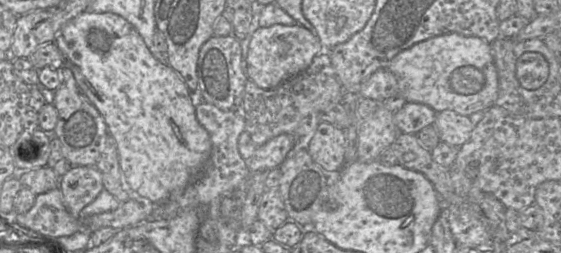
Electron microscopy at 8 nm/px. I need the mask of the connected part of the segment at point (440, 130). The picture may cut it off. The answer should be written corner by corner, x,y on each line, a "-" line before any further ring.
453,111
438,112
434,126
439,139
455,147
461,147
466,143
475,127
469,116
460,115

